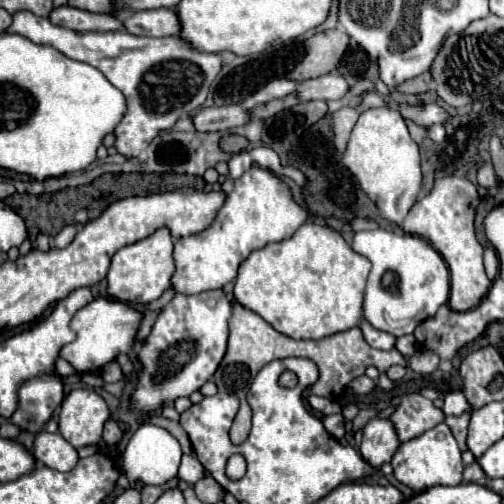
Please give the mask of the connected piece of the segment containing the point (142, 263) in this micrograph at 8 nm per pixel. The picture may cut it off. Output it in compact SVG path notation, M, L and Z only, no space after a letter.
M159 228L151 236L121 248L111 258L111 268L107 274L109 280L109 296L117 300L125 300L131 304L149 304L157 300L169 286L173 276L173 238L169 228Z

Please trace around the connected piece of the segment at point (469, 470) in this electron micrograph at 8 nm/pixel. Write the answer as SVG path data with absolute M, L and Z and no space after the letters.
M473 462L471 466L465 468L463 480L467 480L467 482L483 482L485 480L485 472L481 470L481 466L477 462Z

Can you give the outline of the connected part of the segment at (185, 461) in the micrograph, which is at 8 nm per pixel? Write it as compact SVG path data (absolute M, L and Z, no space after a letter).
M183 454L181 458L181 466L179 466L179 480L185 480L189 484L195 484L203 478L203 466L201 462L195 458L195 456L189 456L189 454Z

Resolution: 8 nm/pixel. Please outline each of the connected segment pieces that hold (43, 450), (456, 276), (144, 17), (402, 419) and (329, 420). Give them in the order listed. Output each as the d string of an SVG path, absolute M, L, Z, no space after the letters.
M43 430L35 438L33 456L39 464L45 464L59 472L69 472L77 464L77 448L69 444L59 432L47 432Z
M437 170L431 192L413 204L403 222L405 232L427 240L443 256L451 278L447 306L457 312L475 308L491 286L491 280L483 270L483 246L479 244L473 226L479 202L481 198L475 184L471 184L467 178L445 176L443 170Z
M157 8L157 10L141 10L133 14L121 14L119 16L125 30L129 34L137 36L175 36L179 34L179 18L169 8Z
M405 394L397 412L391 416L391 422L395 424L401 442L421 436L425 430L431 430L443 420L443 410L421 394Z
M329 414L323 418L323 424L331 436L341 440L345 436L345 418L343 414Z

